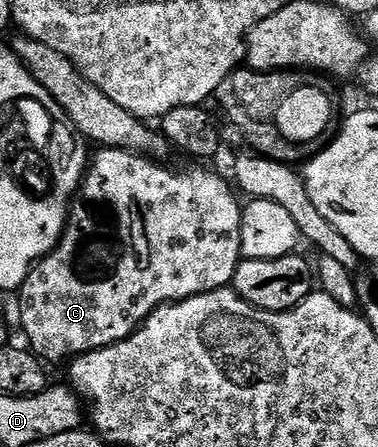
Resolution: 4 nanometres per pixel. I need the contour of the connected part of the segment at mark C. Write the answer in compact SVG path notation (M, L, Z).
M125 149L99 150L100 154L91 158L88 172L80 183L70 201L68 224L60 242L44 258L33 265L30 275L18 290L20 297L20 325L28 336L27 344L33 353L45 363L51 361L64 361L80 357L83 353L93 353L99 349L110 347L122 339L126 339L135 329L140 328L151 317L152 312L163 305L170 305L174 301L185 301L194 295L209 293L215 289L229 288L240 266L242 256L240 253L240 219L242 201L232 194L233 186L223 181L216 173L208 169L167 169L164 163L157 163L151 157L139 153L131 153Z

